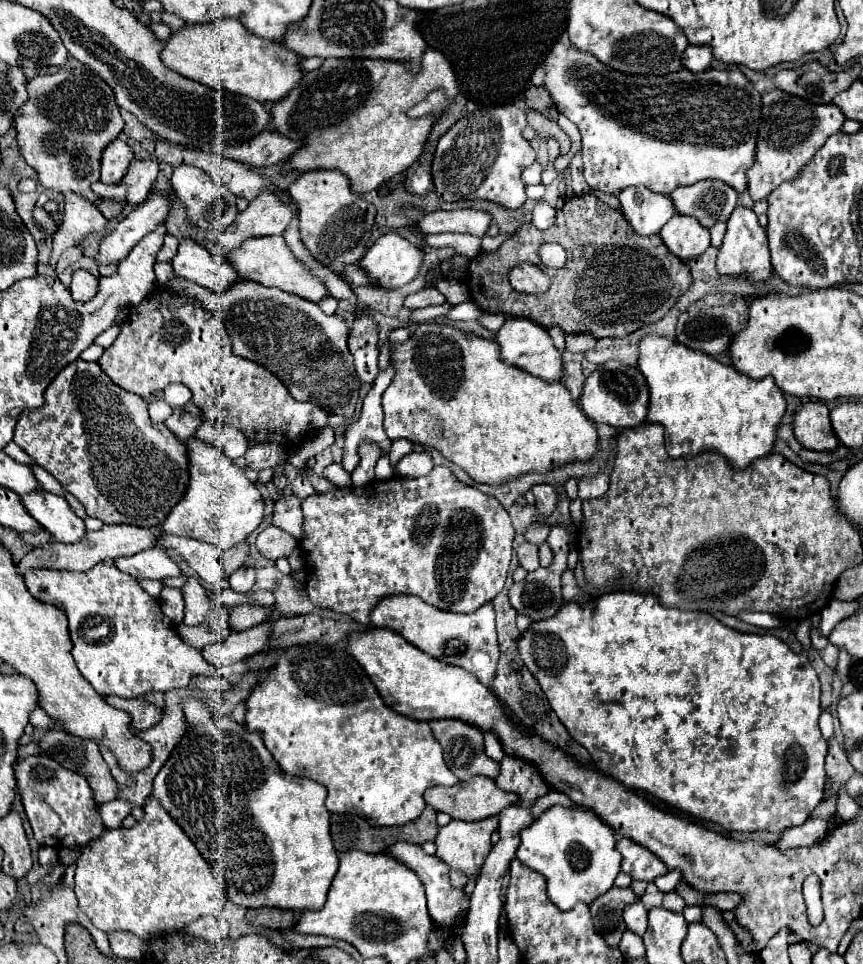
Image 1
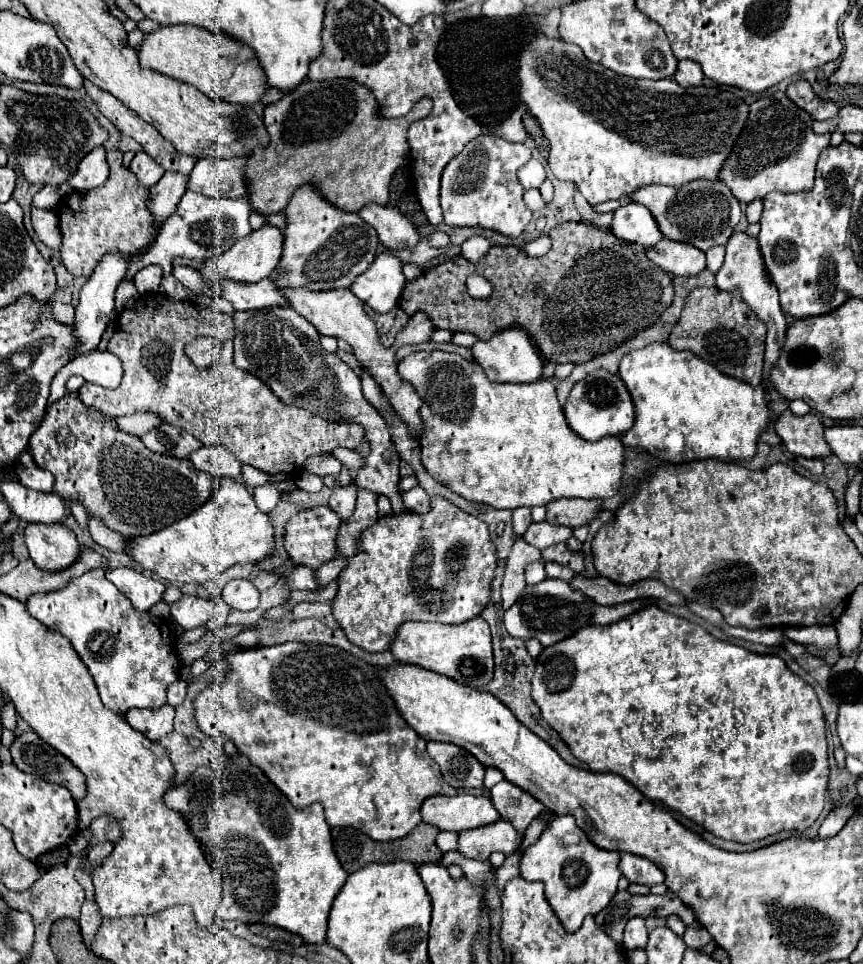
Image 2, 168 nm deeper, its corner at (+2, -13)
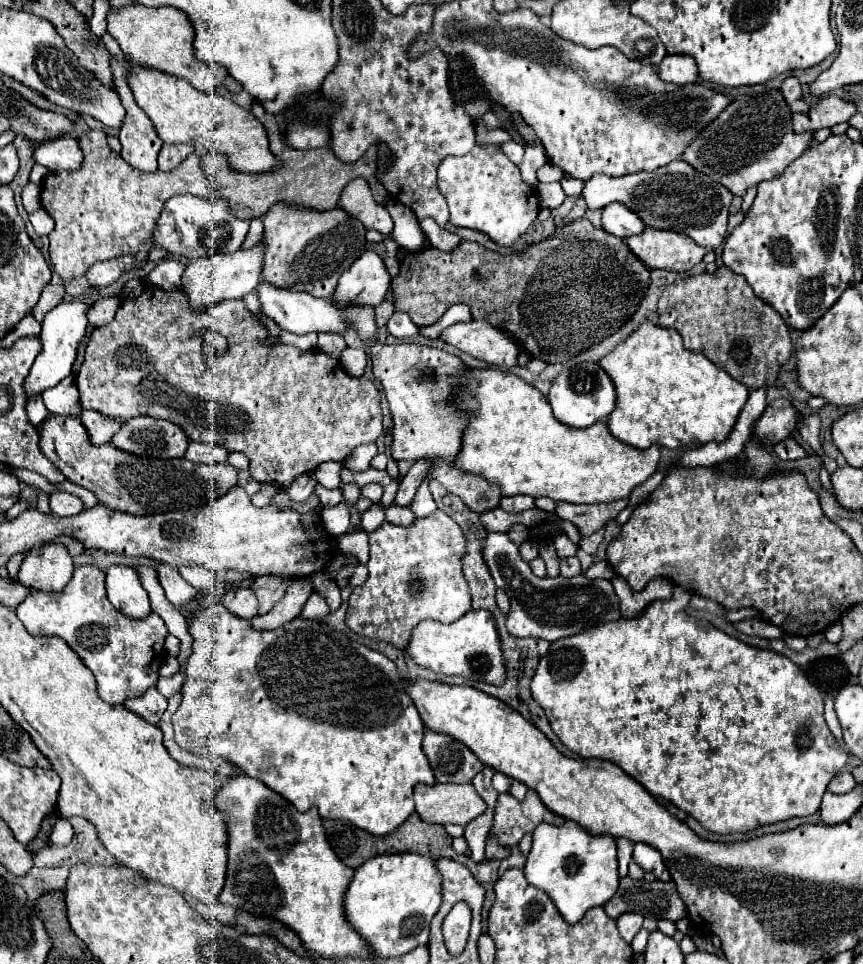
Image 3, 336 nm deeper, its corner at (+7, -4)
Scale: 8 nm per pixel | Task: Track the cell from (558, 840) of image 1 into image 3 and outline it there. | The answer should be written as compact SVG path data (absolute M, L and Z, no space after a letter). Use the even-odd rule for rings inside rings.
M566 820L562 826L540 824L532 838L524 876L552 898L570 924L576 924L588 908L602 906L612 898L618 888L618 854L612 836L592 836L576 822Z

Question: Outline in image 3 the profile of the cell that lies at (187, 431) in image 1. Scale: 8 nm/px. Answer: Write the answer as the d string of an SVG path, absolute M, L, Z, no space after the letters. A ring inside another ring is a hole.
M152 416L128 420L112 438L112 444L122 450L154 458L182 458L188 442L190 440L180 426Z

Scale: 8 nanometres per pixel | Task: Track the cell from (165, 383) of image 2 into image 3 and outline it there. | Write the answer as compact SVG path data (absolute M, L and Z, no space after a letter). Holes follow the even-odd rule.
M146 286L144 292L138 298L126 298L114 320L102 328L96 328L88 340L86 346L86 358L84 364L76 376L76 386L80 392L80 406L84 410L98 410L106 416L114 416L120 420L130 420L134 416L154 416L154 418L164 418L170 420L174 424L178 424L190 440L196 442L210 442L210 430L216 432L222 438L224 448L230 452L244 452L250 460L250 474L254 480L262 480L262 482L272 482L278 486L288 486L296 476L300 474L310 474L312 470L316 470L318 464L326 462L326 460L344 460L356 446L360 444L368 444L374 442L380 434L382 434L382 412L380 412L380 396L378 396L378 388L374 386L372 380L366 378L350 378L344 368L340 366L340 362L336 358L330 358L326 354L322 354L320 350L314 352L300 352L296 348L290 346L270 346L268 338L264 336L264 330L260 328L260 324L254 320L254 314L250 314L244 306L242 300L228 300L228 302L218 302L218 306L212 306L200 314L192 314L190 306L188 306L188 298L184 294L184 290L160 290L156 286ZM202 328L208 330L216 330L220 334L224 334L228 338L228 352L226 356L204 356L202 346L204 340L198 336L198 332Z

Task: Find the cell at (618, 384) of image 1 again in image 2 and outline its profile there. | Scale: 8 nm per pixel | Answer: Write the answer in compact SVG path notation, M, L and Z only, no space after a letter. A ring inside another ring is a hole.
M597 369L573 385L567 403L563 405L563 413L567 425L585 441L597 441L605 435L623 435L633 427L635 419L635 407L627 387L617 375L611 375L605 369Z

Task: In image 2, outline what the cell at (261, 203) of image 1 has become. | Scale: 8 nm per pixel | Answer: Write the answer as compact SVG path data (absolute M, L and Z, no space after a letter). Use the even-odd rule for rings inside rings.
M263 225L259 231L253 231L251 235L247 235L247 239L239 239L231 249L227 249L219 257L209 259L201 267L201 277L205 279L205 285L199 295L211 297L211 299L221 299L223 297L221 281L225 281L225 279L235 281L235 283L259 283L261 279L269 277L275 271L275 267L279 265L281 249L283 249L281 231L277 227Z

